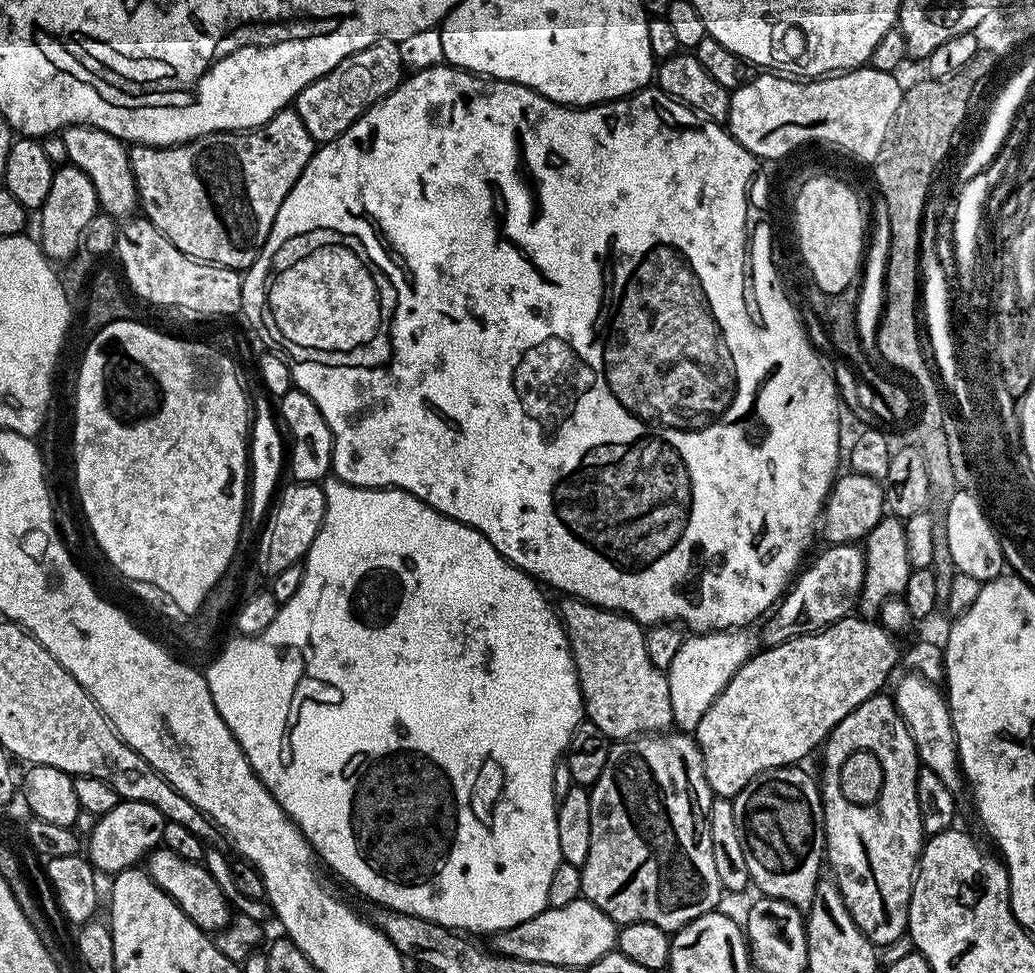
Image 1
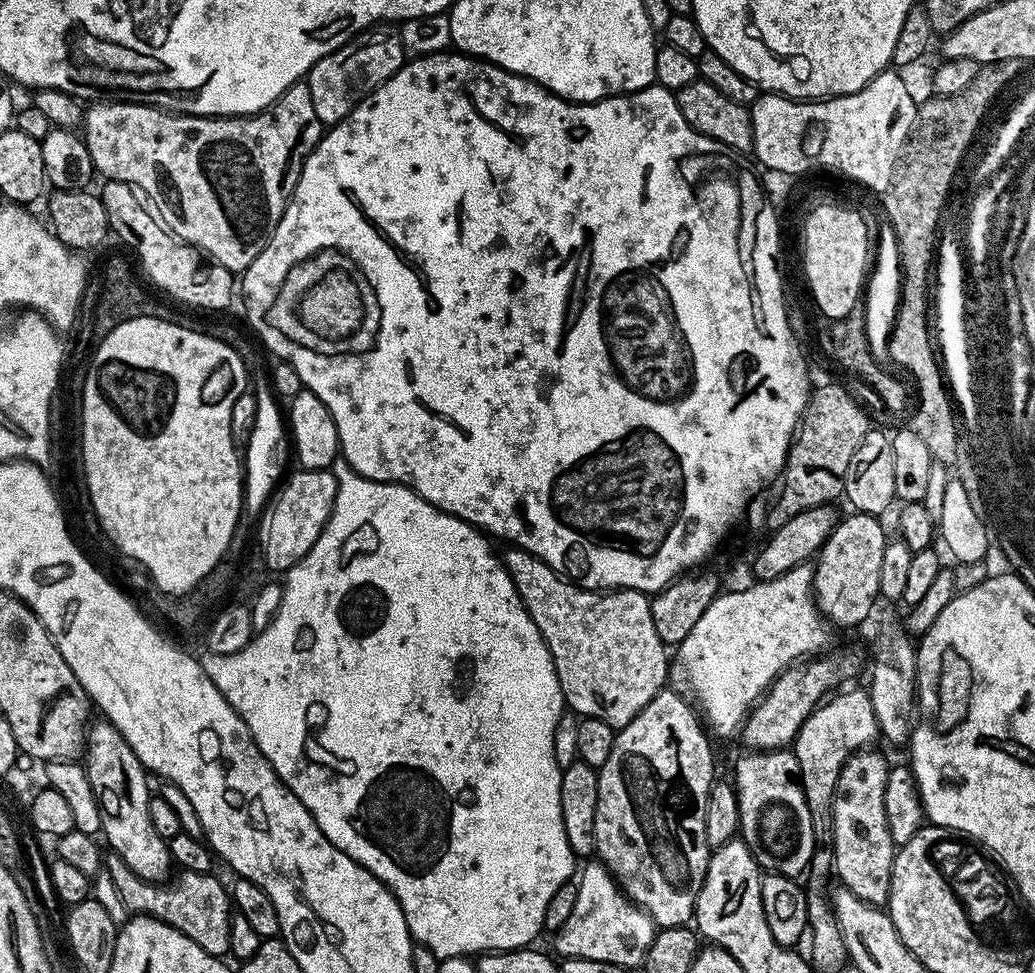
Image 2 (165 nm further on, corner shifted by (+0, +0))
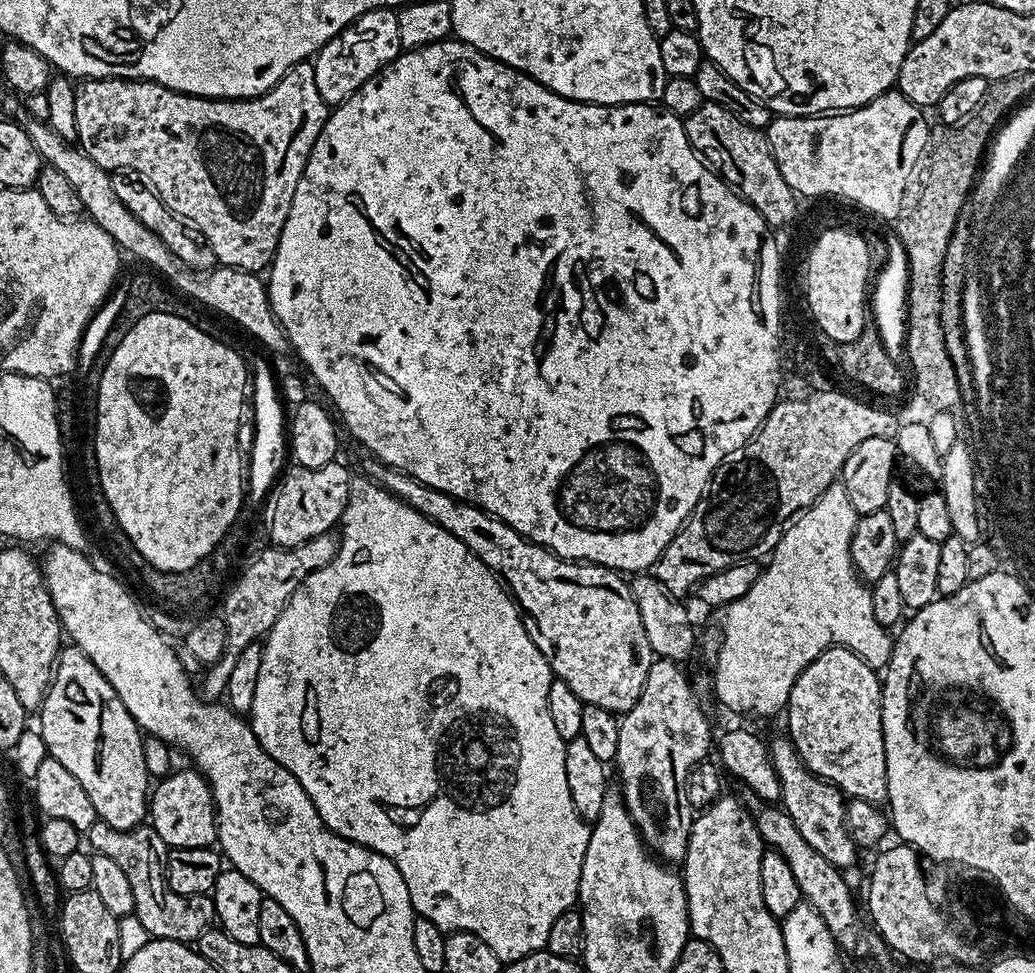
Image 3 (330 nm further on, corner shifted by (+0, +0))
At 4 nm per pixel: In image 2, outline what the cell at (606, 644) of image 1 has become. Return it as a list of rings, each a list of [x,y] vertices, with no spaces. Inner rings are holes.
[[[512,546],[507,550],[509,552],[502,556],[504,569],[512,576],[530,618],[534,618],[534,626],[538,626],[550,650],[565,705],[577,717],[598,718],[614,730],[625,728],[659,692],[665,691],[667,684],[664,683],[670,680],[670,652],[662,638],[658,638],[658,630],[654,630],[651,599],[632,588],[582,588],[561,576],[525,548]]]

